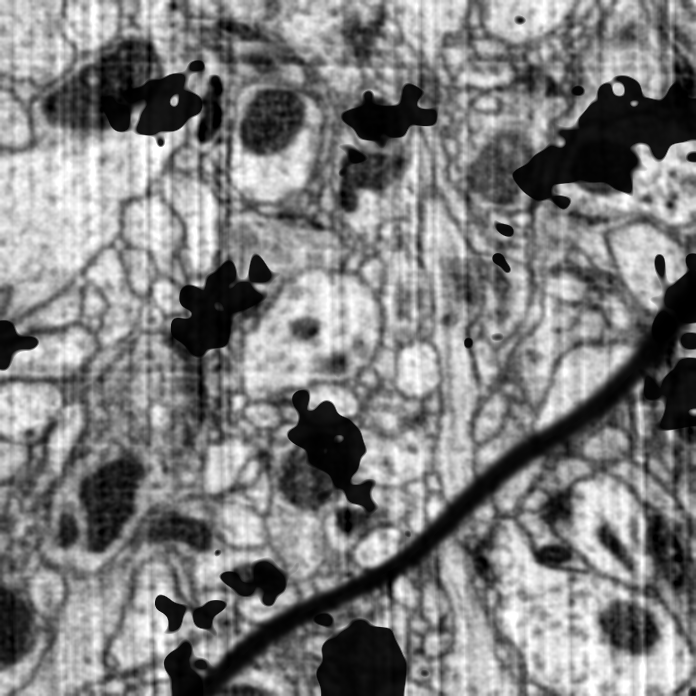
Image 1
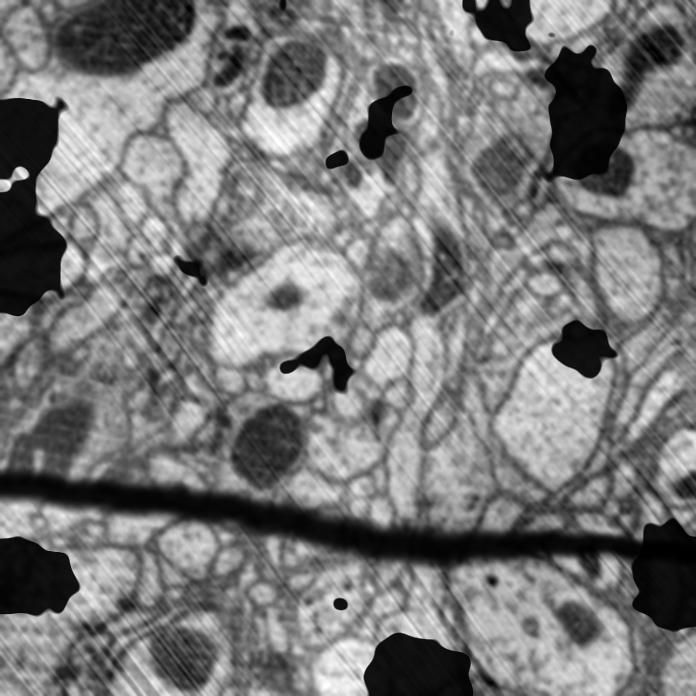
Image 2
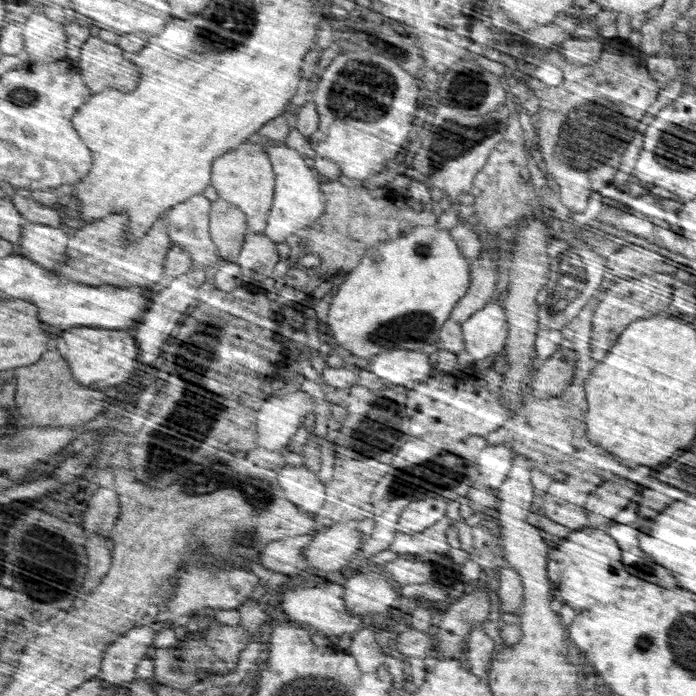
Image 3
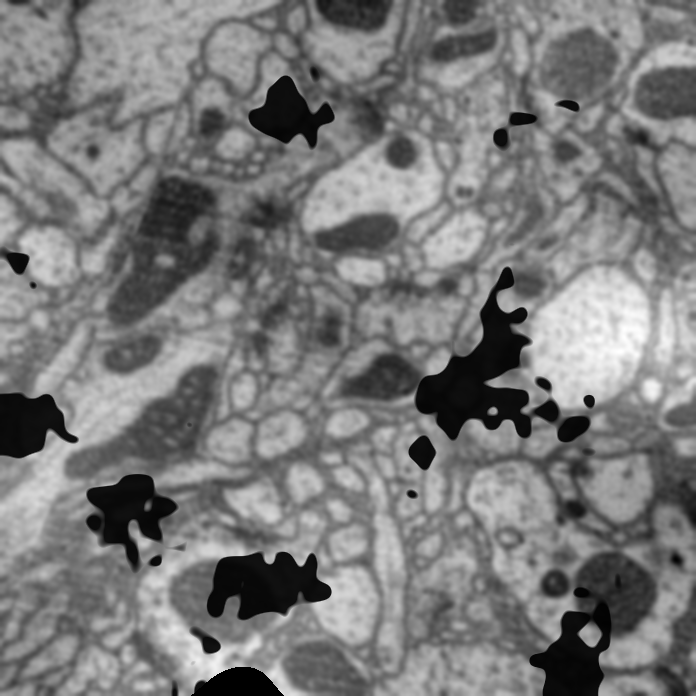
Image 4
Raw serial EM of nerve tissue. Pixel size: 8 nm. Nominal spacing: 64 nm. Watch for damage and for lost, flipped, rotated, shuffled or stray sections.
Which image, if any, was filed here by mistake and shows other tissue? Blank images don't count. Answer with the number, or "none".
none

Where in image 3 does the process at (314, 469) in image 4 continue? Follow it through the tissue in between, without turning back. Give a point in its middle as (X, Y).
(368, 594)

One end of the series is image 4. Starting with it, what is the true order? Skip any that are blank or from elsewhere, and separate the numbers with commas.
4, 3, 1, 2

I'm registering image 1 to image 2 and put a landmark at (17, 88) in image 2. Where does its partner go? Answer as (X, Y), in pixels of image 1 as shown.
(0, 174)

